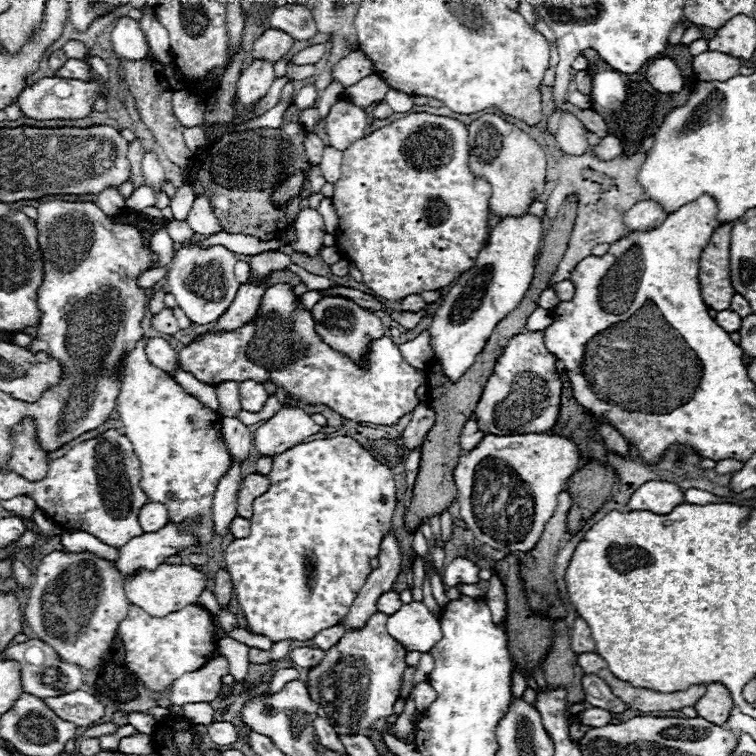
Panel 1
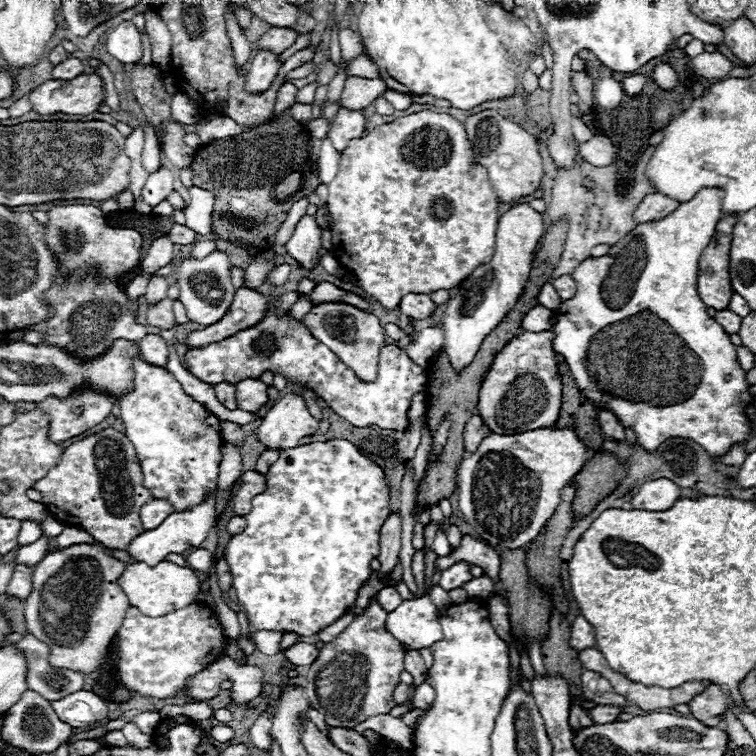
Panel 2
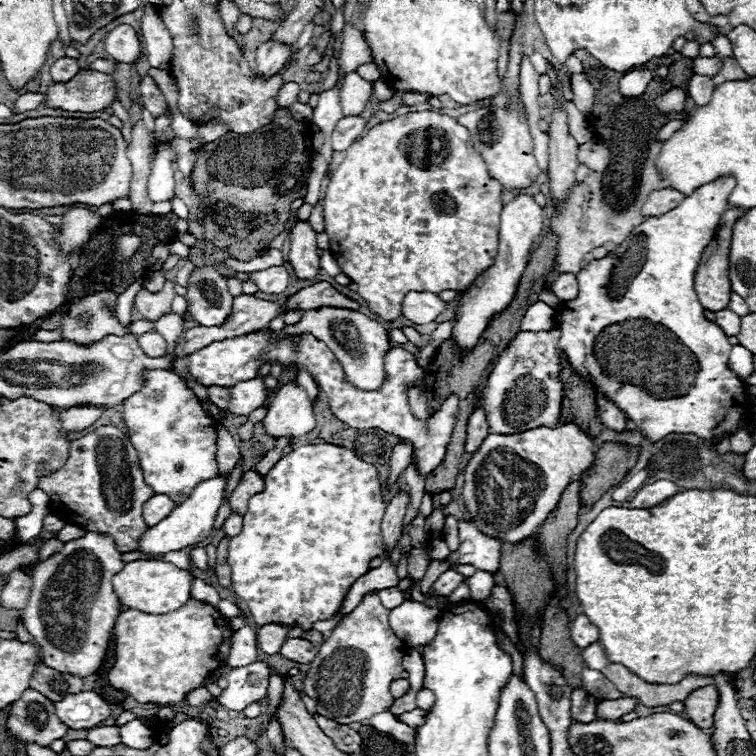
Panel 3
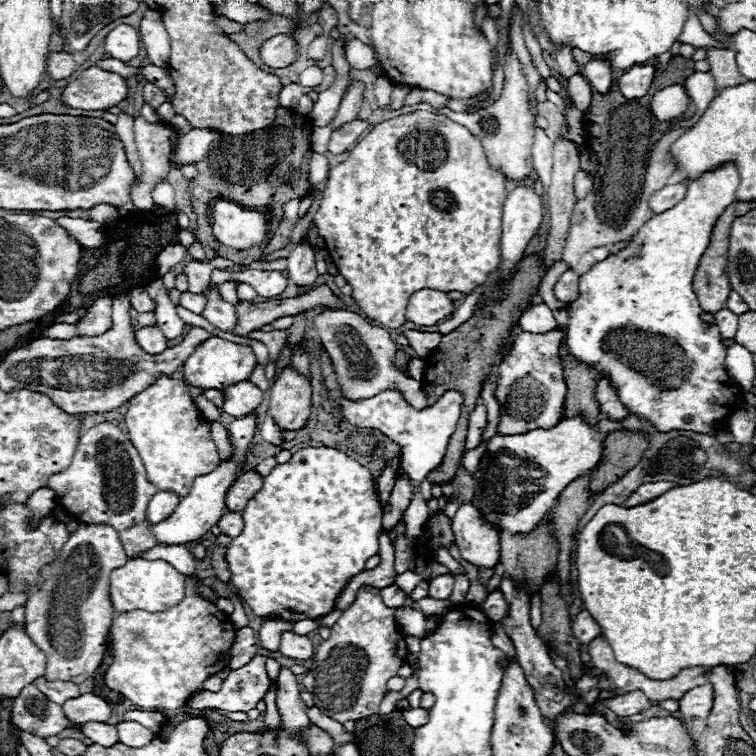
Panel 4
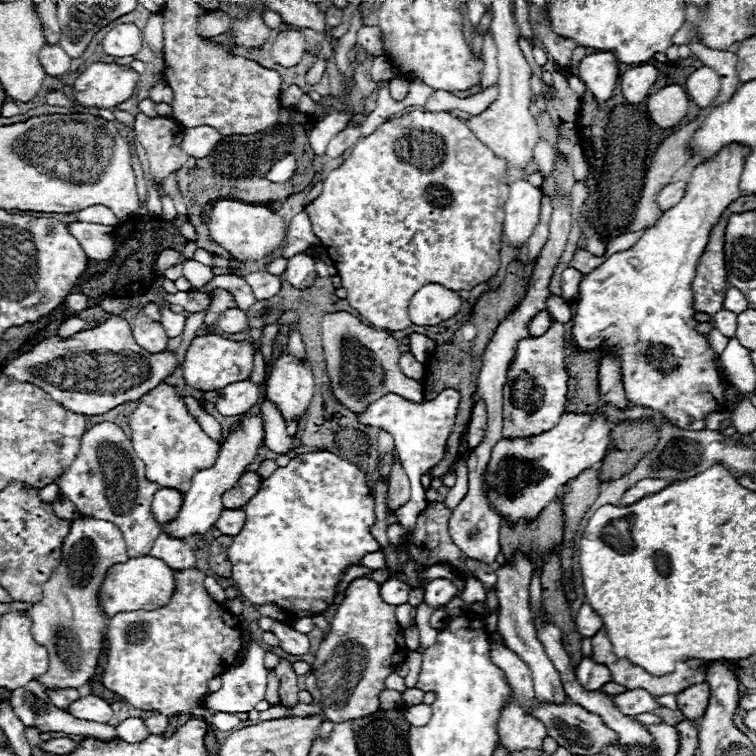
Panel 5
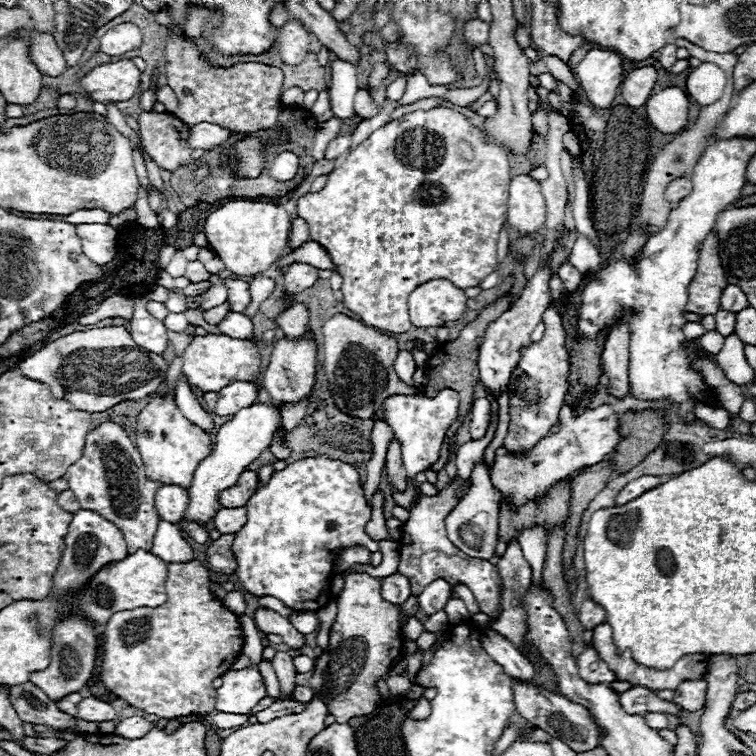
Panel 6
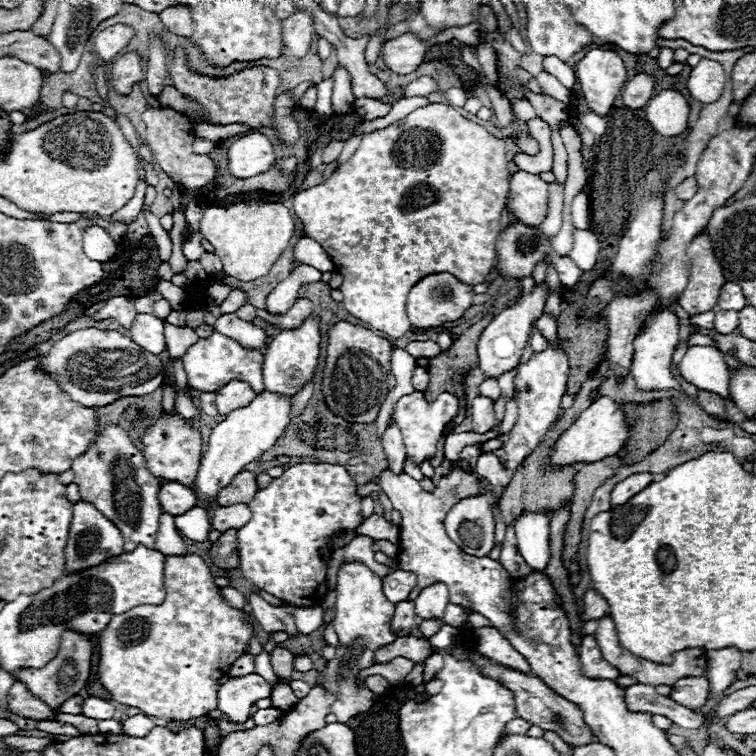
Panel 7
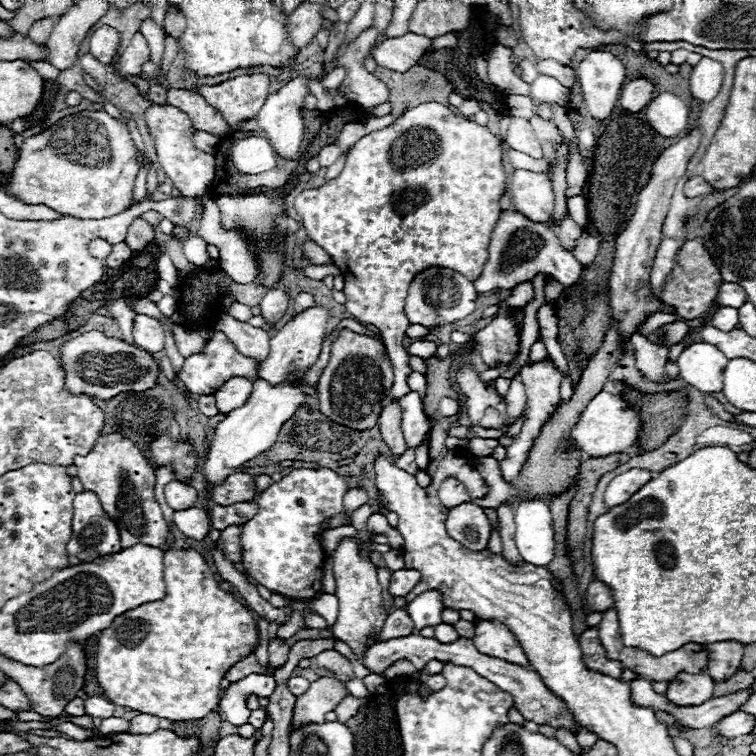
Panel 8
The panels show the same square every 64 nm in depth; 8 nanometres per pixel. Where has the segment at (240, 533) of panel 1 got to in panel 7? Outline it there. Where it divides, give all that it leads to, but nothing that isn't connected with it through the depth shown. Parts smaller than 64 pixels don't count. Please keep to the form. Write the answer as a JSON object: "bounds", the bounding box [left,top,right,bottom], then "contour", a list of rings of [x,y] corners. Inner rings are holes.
{"bounds":[210,504,250,532],"contour":[[[238,504],[238,506],[216,506],[210,518],[210,524],[214,530],[224,532],[228,528],[242,528],[250,520],[250,508],[248,504]]]}

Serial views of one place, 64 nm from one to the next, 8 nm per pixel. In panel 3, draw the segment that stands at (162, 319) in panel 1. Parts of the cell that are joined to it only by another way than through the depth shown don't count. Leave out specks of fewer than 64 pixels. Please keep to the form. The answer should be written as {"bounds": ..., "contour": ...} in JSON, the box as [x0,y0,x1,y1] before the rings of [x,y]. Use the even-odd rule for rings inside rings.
{"bounds":[134,280,176,320],"contour":[[[166,280],[162,292],[158,296],[150,296],[150,292],[146,288],[142,288],[136,298],[134,298],[134,308],[138,308],[138,312],[148,318],[148,320],[158,320],[158,316],[162,316],[164,312],[170,310],[170,302],[176,296],[174,290],[174,282]]]}

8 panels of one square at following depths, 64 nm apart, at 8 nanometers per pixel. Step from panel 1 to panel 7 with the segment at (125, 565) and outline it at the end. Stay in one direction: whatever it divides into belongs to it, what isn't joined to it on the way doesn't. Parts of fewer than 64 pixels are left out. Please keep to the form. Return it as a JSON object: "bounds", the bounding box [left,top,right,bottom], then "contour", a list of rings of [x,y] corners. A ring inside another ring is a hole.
{"bounds":[196,390,294,504],"contour":[[[262,390],[256,394],[256,398],[238,410],[232,410],[226,420],[222,420],[210,434],[208,450],[204,454],[204,460],[200,460],[198,476],[196,476],[196,492],[204,498],[206,504],[216,502],[216,494],[220,488],[228,486],[232,478],[242,472],[246,464],[262,456],[266,450],[270,450],[276,440],[282,436],[292,410],[294,396],[282,396],[282,394],[270,394],[268,390]]]}

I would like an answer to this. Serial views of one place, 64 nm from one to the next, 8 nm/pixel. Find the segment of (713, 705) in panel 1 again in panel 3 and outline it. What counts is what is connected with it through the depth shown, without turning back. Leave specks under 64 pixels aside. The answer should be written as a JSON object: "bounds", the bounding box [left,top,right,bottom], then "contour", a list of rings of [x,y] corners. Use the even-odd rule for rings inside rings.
{"bounds":[684,684,718,730],"contour":[[[714,684],[704,686],[702,690],[694,690],[684,700],[684,714],[694,726],[706,730],[712,726],[712,716],[718,706],[718,690]]]}

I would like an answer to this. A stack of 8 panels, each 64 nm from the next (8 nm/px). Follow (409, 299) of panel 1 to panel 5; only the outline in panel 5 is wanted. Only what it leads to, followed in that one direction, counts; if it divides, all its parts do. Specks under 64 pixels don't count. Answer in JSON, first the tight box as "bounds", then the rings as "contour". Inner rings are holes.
{"bounds":[408,284,462,326],"contour":[[[426,284],[410,298],[408,316],[416,326],[438,326],[440,322],[454,318],[460,308],[462,298],[454,290],[442,284]]]}

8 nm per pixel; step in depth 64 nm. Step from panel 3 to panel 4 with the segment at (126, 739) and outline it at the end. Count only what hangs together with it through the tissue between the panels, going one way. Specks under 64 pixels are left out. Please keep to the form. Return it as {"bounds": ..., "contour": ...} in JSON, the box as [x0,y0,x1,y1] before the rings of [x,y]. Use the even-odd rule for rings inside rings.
{"bounds":[116,720,154,748],"contour":[[[136,720],[120,722],[116,728],[118,728],[118,740],[126,746],[136,746],[138,748],[138,746],[148,744],[154,738],[154,734]]]}

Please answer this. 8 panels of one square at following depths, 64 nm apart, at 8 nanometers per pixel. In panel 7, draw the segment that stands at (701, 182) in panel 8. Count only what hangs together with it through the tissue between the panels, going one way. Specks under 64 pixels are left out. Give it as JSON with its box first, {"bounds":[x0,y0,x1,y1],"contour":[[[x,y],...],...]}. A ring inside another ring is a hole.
{"bounds":[676,178,698,200],"contour":[[[686,178],[682,184],[678,184],[676,188],[676,196],[682,200],[690,200],[694,194],[698,192],[698,182],[696,178]]]}

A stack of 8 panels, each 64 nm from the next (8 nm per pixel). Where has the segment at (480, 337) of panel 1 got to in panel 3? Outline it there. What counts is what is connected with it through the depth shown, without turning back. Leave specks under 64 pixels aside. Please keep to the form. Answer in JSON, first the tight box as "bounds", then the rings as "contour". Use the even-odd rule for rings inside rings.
{"bounds":[452,192,544,350],"contour":[[[518,192],[504,208],[502,208],[502,216],[500,216],[500,232],[498,232],[498,256],[494,260],[494,264],[480,274],[474,284],[462,294],[458,312],[460,312],[460,322],[454,326],[452,336],[456,338],[456,342],[464,348],[470,350],[476,346],[480,334],[484,332],[488,320],[504,310],[516,292],[518,280],[526,268],[526,262],[530,258],[530,250],[534,240],[540,236],[542,232],[542,222],[544,222],[544,210],[536,204],[534,196],[528,196],[524,192]]]}

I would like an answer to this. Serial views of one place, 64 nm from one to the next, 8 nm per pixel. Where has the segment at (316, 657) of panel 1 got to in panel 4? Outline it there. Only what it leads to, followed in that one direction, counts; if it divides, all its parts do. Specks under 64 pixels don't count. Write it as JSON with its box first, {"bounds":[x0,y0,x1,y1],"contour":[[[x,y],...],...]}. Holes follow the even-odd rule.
{"bounds":[280,630,314,660],"contour":[[[286,630],[282,632],[282,638],[280,638],[280,652],[290,658],[308,660],[314,656],[314,646],[308,640],[308,636],[300,636],[300,634]]]}

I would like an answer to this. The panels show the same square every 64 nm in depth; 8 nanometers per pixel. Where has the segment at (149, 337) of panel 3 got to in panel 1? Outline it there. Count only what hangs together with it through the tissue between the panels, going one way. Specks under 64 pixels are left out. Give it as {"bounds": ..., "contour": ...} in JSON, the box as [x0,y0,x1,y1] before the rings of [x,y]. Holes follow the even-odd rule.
{"bounds":[146,336,178,374],"contour":[[[150,336],[146,342],[146,356],[150,360],[150,364],[158,366],[160,370],[174,374],[174,366],[178,362],[174,348],[164,340],[164,338],[154,338]]]}

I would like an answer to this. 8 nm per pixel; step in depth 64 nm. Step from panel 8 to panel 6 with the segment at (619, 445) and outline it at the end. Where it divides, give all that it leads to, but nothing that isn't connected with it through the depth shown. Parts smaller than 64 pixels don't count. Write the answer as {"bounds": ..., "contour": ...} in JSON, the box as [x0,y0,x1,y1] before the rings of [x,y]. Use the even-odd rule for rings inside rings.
{"bounds":[490,404,622,504],"contour":[[[563,404],[560,410],[560,426],[552,436],[542,438],[528,456],[512,456],[504,446],[496,450],[496,464],[490,470],[492,484],[502,492],[502,496],[512,496],[514,504],[524,504],[524,500],[534,498],[536,494],[544,494],[550,484],[562,480],[576,472],[578,468],[592,466],[608,458],[622,440],[620,436],[620,420],[610,404],[588,408],[584,414],[574,416],[568,404]]]}

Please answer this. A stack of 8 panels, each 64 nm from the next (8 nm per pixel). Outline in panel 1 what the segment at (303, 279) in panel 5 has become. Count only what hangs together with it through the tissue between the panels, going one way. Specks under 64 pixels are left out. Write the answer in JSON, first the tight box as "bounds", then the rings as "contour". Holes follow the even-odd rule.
{"bounds":[290,208,326,258],"contour":[[[312,208],[302,210],[294,220],[294,228],[296,228],[296,242],[290,244],[292,250],[308,258],[316,256],[322,248],[322,236],[326,234],[324,220],[318,214],[318,210]]]}

